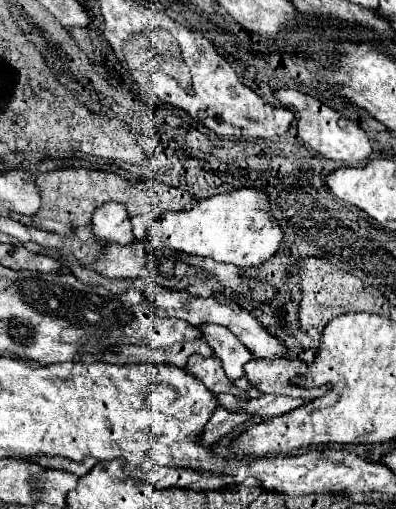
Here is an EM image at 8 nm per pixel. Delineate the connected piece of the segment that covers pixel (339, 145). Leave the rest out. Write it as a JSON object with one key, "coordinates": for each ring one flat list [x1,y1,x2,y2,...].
{"coordinates":[[281,88,275,92,275,96,279,98,279,102,287,108,291,108,297,114,297,128,299,128,299,138,311,146,315,152,319,152,323,158,329,160,337,160,349,166,359,166,363,162,367,162,369,154,371,154,371,144,367,134,357,126,357,122,345,118,343,114,339,114,337,110,329,108,327,104,319,102,317,98,295,90,295,88]]}

